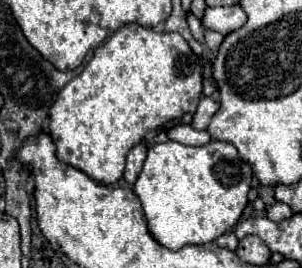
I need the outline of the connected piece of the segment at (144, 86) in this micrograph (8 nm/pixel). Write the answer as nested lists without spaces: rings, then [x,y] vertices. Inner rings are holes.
[[[123,24],[113,36],[109,36],[103,46],[99,46],[93,54],[93,58],[89,60],[89,64],[83,68],[83,72],[79,76],[75,76],[71,82],[65,84],[65,88],[57,94],[57,100],[53,102],[51,110],[49,110],[49,134],[57,146],[57,158],[69,166],[75,166],[79,170],[83,170],[85,174],[89,174],[95,182],[101,182],[101,184],[115,184],[121,176],[123,176],[123,168],[125,168],[125,156],[127,152],[139,144],[143,140],[143,136],[155,128],[159,128],[163,122],[167,120],[173,120],[173,118],[181,118],[183,114],[187,112],[195,112],[197,104],[199,104],[199,98],[201,98],[201,60],[199,56],[191,50],[191,46],[183,40],[181,34],[177,32],[155,32],[151,28],[145,28],[145,26],[139,26],[139,24]]]

